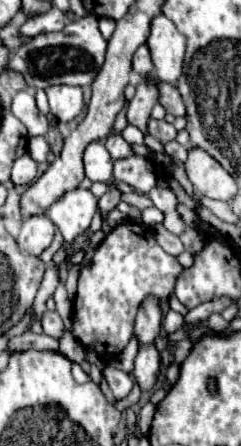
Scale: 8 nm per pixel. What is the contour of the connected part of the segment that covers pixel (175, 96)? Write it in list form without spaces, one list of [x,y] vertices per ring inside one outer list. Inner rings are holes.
[[[155,78],[155,84],[157,84],[157,90],[159,90],[159,104],[167,110],[167,114],[185,116],[185,106],[183,106],[183,100],[179,96],[177,86],[171,84],[171,82],[157,80],[157,78]]]

